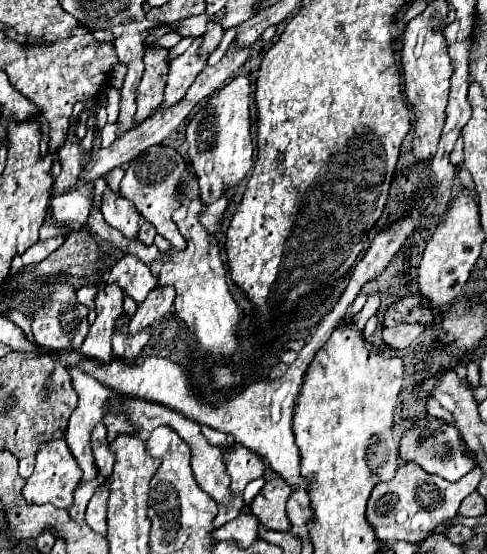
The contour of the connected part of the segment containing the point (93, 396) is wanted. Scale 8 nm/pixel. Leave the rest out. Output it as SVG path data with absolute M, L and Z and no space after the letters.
M76 367L70 369L70 375L72 375L72 385L74 385L76 393L78 393L78 407L76 407L74 413L70 415L68 429L66 429L66 443L68 443L68 447L70 447L72 455L74 455L74 459L78 461L78 465L80 465L80 469L82 469L82 481L80 481L78 485L84 485L86 481L90 481L90 479L94 479L94 477L98 475L98 469L96 469L96 465L94 465L92 447L90 447L90 433L92 433L94 425L96 425L98 421L102 421L102 417L104 417L102 405L104 405L104 401L112 395L112 391L110 391L106 385L102 385L100 381L96 381L96 379L88 377L86 373L82 373L82 371L76 369Z

